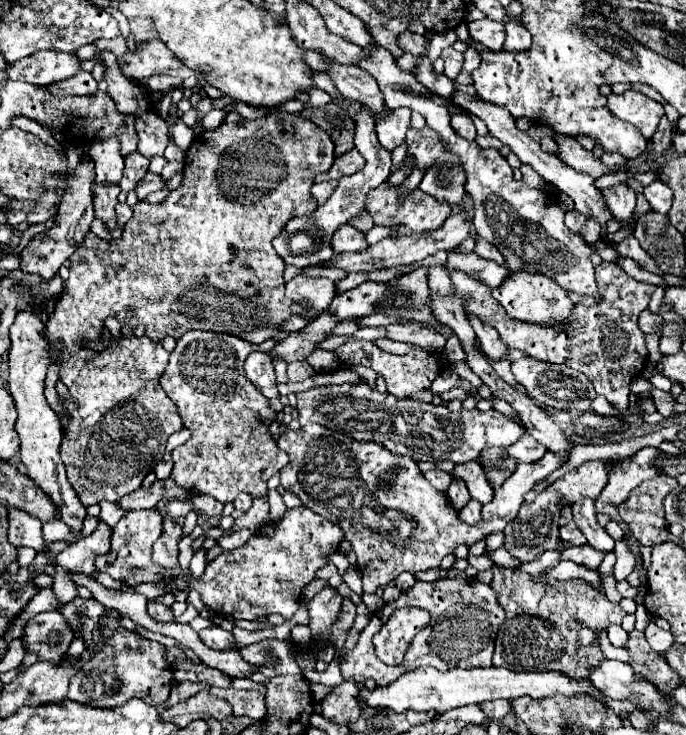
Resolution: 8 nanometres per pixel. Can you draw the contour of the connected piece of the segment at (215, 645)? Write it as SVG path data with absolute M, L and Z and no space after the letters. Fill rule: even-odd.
M213 626L213 628L205 628L205 630L199 630L197 632L201 642L213 650L225 650L233 644L233 634L231 632L225 632L223 628L219 626Z

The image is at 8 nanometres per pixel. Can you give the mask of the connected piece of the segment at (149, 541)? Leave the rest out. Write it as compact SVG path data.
M131 510L113 526L111 550L105 556L95 558L97 572L105 572L111 578L125 582L129 586L139 586L143 582L163 582L167 578L179 578L181 568L163 568L151 560L153 544L163 532L163 518L155 510Z

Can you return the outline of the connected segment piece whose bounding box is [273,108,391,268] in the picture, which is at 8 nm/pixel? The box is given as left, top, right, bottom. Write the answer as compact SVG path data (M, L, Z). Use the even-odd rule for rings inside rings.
M363 108L355 122L355 148L365 158L365 168L359 170L357 174L339 178L333 194L327 198L327 202L323 206L319 206L313 214L289 220L287 228L283 228L283 232L281 232L281 236L277 236L273 240L277 254L287 264L297 266L297 268L307 268L307 266L317 264L319 260L329 260L333 256L331 238L333 238L335 230L343 224L349 224L353 218L359 218L367 206L367 194L371 190L375 190L379 184L383 184L387 180L387 176L391 174L391 154L385 152L385 148L381 148L381 144L377 144L373 124L375 124L373 116L369 116L369 112L365 112L365 108Z

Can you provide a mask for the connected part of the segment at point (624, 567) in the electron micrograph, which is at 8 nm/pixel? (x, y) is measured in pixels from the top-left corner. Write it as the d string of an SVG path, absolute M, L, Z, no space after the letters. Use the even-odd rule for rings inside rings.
M624 539L615 542L614 553L616 562L614 565L614 576L616 581L625 580L635 567L635 558L629 551Z

